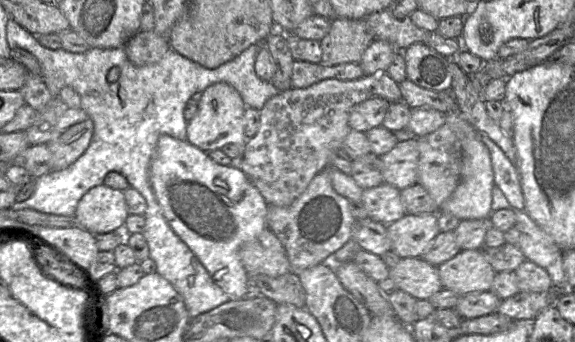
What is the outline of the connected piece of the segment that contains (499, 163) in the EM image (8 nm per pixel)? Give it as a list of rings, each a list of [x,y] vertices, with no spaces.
[[[479,131],[482,142],[488,147],[494,173],[492,211],[513,208],[525,211],[525,201],[517,167],[486,132]]]

